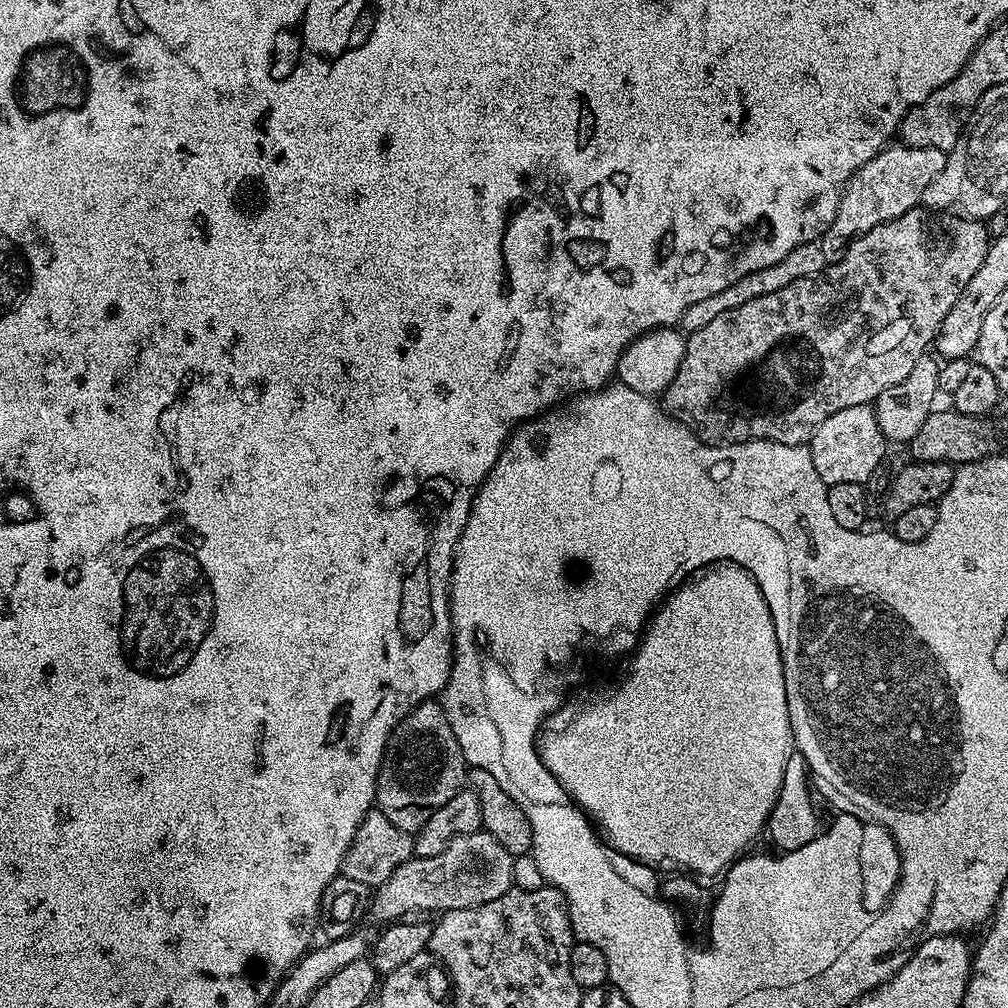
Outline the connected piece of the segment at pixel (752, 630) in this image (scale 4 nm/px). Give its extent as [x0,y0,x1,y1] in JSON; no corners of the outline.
[540,568,794,874]

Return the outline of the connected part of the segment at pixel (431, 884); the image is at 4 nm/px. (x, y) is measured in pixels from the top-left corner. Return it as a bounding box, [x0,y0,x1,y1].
[370,830,514,926]

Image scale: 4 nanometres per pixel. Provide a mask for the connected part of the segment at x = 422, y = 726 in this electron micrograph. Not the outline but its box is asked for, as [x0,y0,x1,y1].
[375,699,466,834]

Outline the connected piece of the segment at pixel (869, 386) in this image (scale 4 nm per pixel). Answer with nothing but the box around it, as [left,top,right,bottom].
[662,206,990,444]

